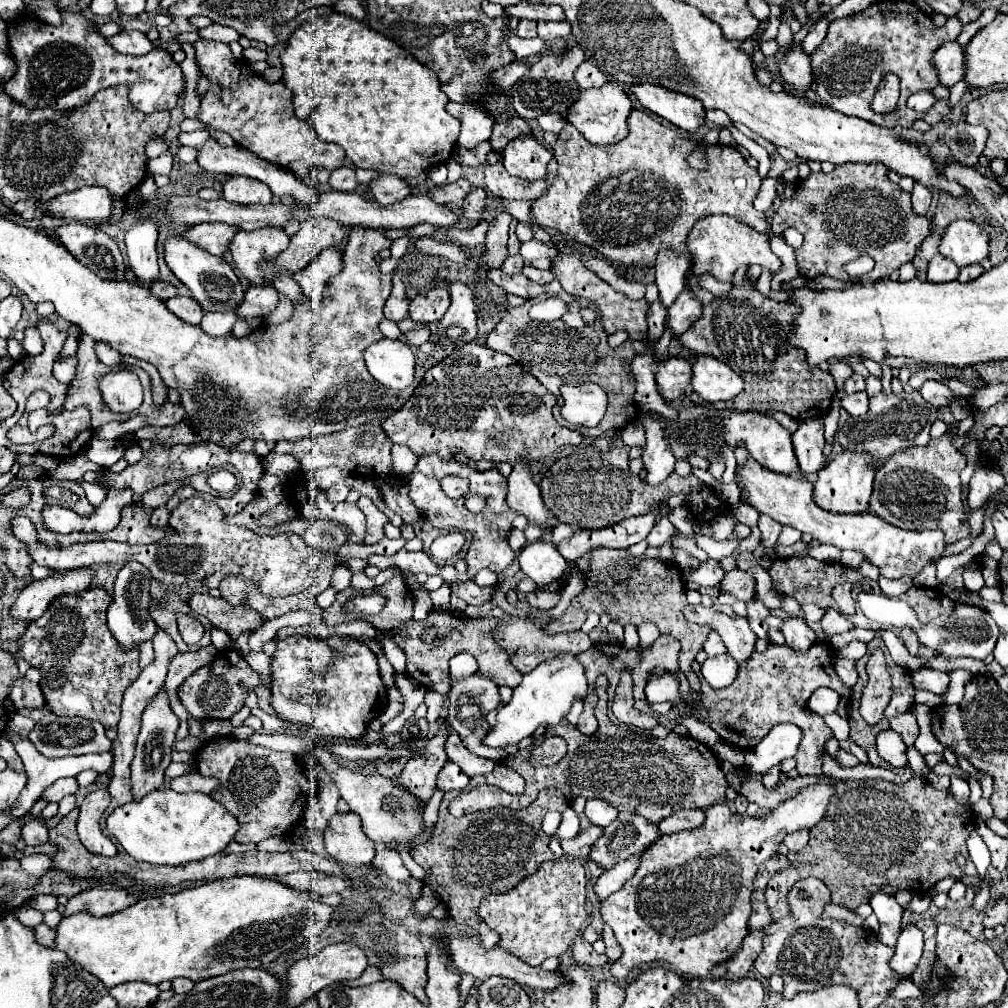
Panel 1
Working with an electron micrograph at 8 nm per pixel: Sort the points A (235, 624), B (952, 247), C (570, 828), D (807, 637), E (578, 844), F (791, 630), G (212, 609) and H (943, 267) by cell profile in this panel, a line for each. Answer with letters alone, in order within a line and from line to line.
A G
B
C
D F
E
H

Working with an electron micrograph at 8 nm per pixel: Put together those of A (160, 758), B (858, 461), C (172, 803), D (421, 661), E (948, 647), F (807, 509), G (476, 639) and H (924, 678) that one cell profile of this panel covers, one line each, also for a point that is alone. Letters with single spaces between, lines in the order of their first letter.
A
B
C
D G
E
F
H

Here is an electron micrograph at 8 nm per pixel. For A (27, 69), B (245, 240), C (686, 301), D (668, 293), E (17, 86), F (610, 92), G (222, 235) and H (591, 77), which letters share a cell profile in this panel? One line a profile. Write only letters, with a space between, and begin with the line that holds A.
A E
B
C
D
F
G
H

